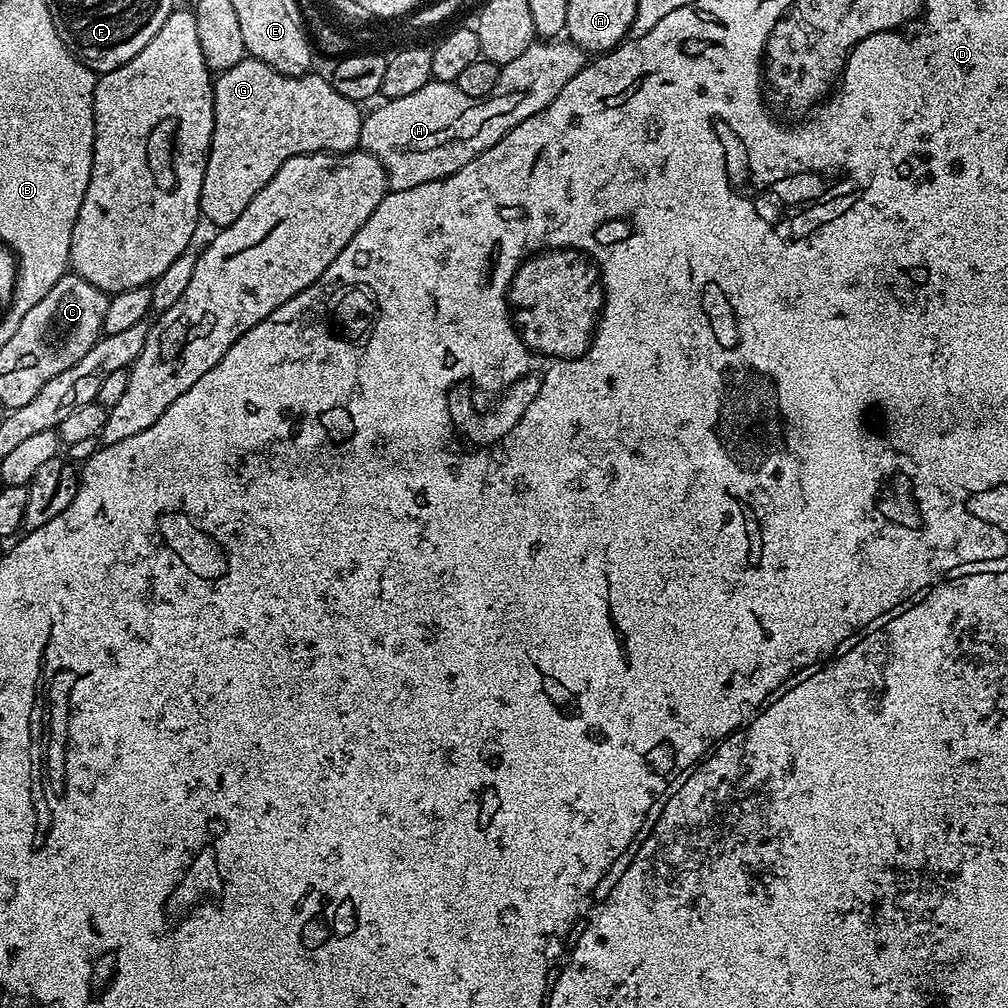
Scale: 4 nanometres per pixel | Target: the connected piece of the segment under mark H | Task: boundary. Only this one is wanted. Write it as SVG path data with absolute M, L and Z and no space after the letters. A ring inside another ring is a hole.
M556 38L551 42L533 43L529 51L518 54L514 62L503 65L498 78L498 86L494 86L487 100L472 100L466 94L462 94L462 90L458 90L455 83L431 79L414 94L393 100L385 99L372 113L367 113L362 122L359 147L365 152L374 154L378 162L382 162L388 175L388 187L391 191L410 190L410 186L422 186L422 182L441 180L462 170L462 166L478 158L478 154L490 150L490 146L494 146L507 132L514 130L518 122L526 122L526 118L550 106L550 102L558 98L558 90L566 86L566 82L560 80L560 64L564 64L564 70L572 70L574 74L578 74L584 68L585 63L584 49L567 39Z

